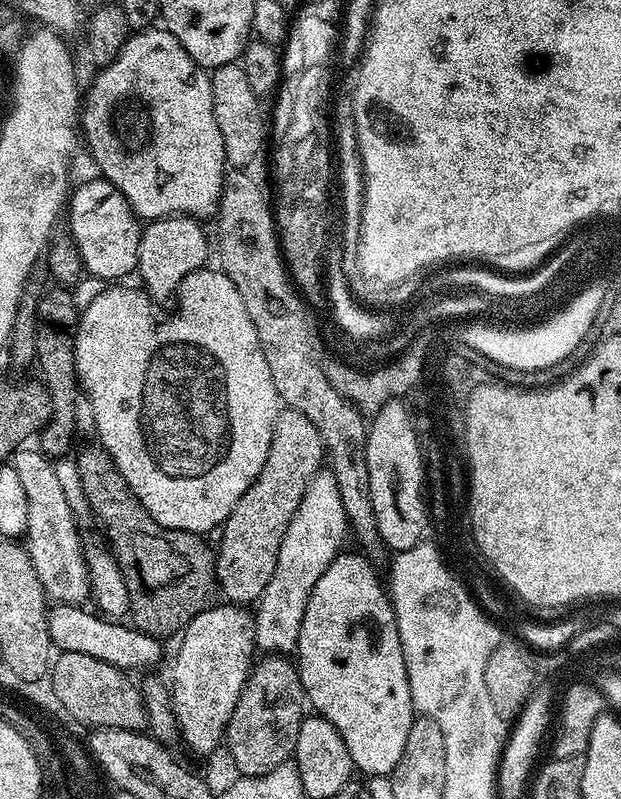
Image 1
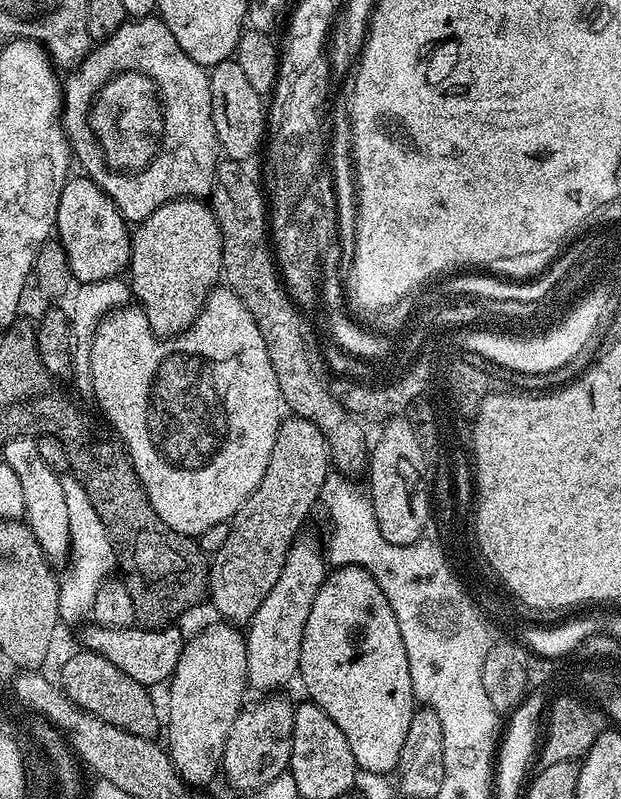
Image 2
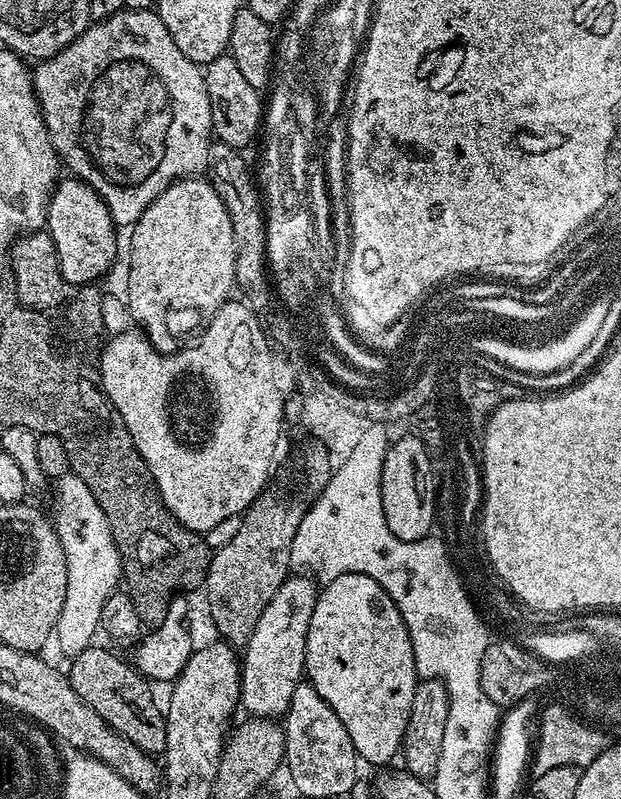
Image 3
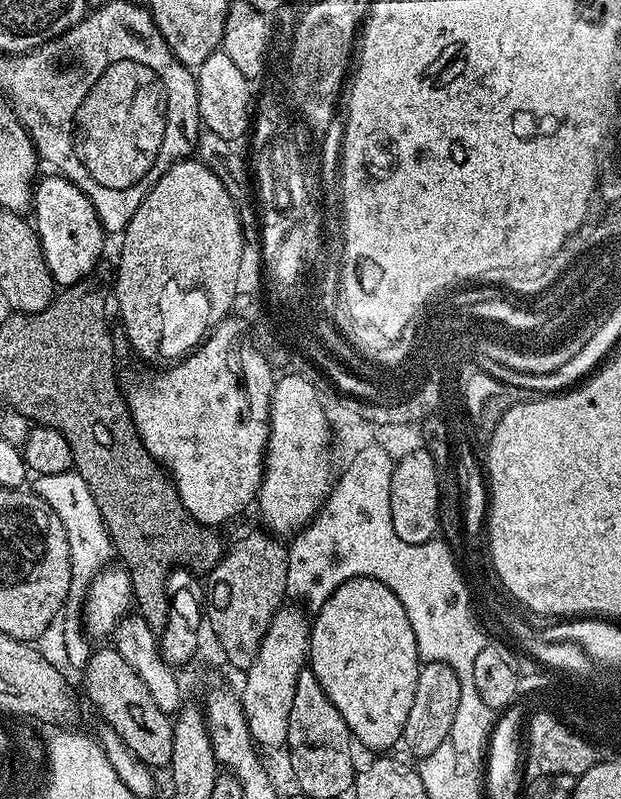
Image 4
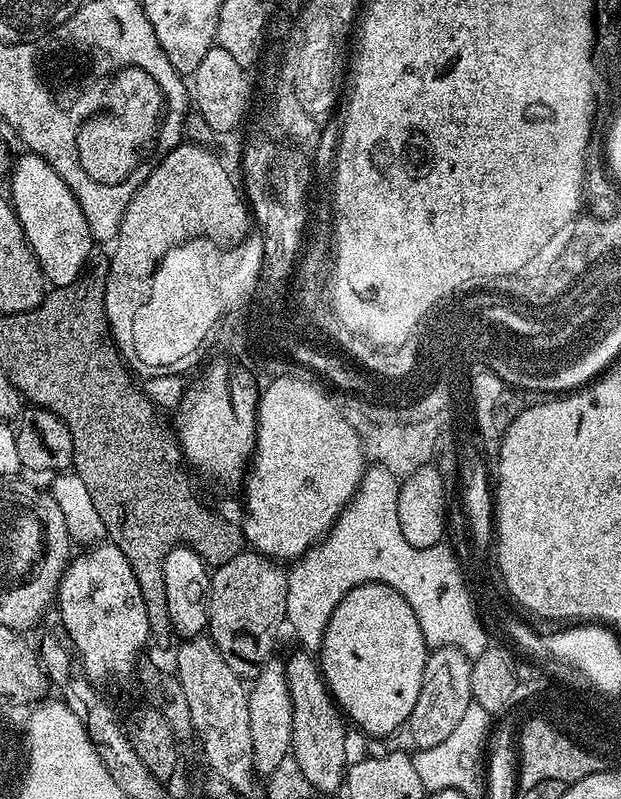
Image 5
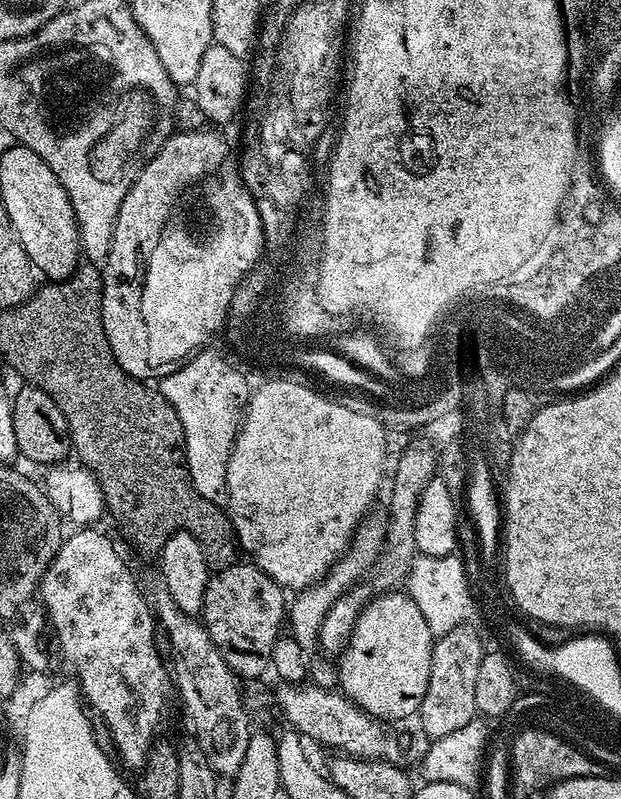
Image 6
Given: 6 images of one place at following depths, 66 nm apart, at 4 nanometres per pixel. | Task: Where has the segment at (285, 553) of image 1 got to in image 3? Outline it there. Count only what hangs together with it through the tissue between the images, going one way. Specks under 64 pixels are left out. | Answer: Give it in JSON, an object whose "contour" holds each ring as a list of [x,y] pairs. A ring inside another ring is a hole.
{"contour":[[[292,574],[278,586],[278,594],[270,598],[254,634],[242,648],[240,670],[240,704],[252,718],[280,718],[288,711],[290,698],[305,675],[306,638],[310,618],[318,595],[318,584],[311,575]]]}

